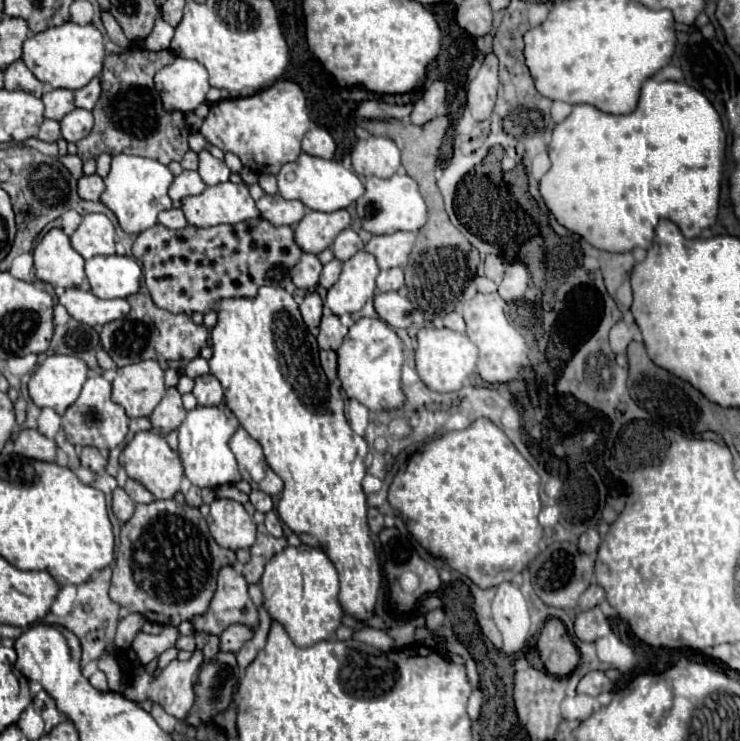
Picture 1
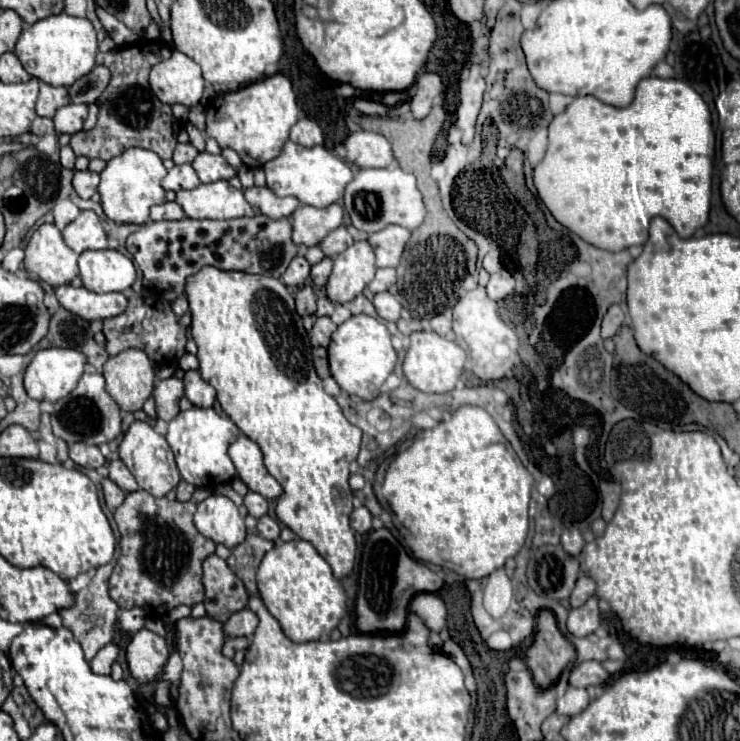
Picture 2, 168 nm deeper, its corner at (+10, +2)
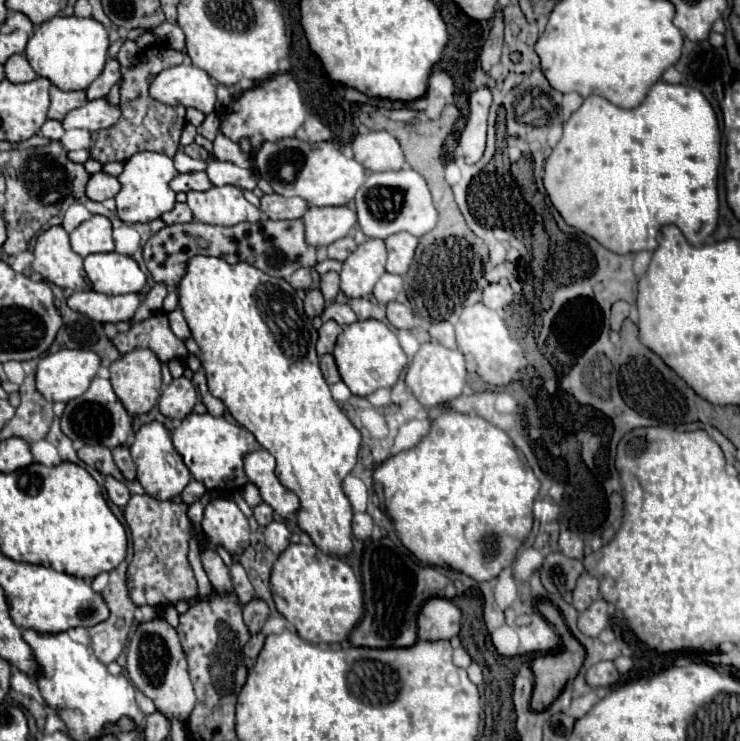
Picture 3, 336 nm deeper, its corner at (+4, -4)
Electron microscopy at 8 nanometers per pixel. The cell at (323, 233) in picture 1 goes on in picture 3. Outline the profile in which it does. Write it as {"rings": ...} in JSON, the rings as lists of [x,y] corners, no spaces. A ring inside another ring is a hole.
{"rings":[[[347,206],[331,208],[309,208],[303,216],[305,222],[305,240],[311,246],[329,246],[335,240],[347,236],[355,224],[357,216]]]}

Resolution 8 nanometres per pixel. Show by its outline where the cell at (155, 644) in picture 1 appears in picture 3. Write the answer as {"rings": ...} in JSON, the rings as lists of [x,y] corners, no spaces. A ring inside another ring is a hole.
{"rings":[[[155,618],[151,622],[139,624],[133,632],[133,638],[129,642],[127,652],[127,674],[131,682],[155,702],[157,710],[165,714],[167,718],[179,718],[187,720],[193,706],[195,706],[195,692],[187,674],[187,662],[185,654],[181,650],[177,632],[161,618]]]}

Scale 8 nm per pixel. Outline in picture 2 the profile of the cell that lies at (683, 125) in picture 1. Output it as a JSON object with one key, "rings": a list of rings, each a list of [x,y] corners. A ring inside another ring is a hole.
{"rings":[[[649,76],[643,78],[637,86],[637,94],[635,100],[625,106],[625,108],[615,108],[609,104],[603,104],[601,100],[597,100],[595,96],[577,96],[565,112],[557,114],[553,118],[553,122],[549,124],[549,148],[545,158],[535,166],[535,174],[533,174],[533,182],[537,188],[539,198],[545,202],[545,206],[549,208],[549,212],[555,216],[555,220],[559,224],[563,224],[565,228],[569,228],[571,232],[579,234],[585,242],[607,250],[607,252],[619,252],[625,250],[629,246],[637,246],[637,244],[645,244],[647,242],[647,230],[649,230],[649,222],[655,216],[665,218],[681,238],[691,238],[693,232],[701,226],[707,224],[709,220],[709,206],[712,195],[712,174],[713,174],[713,156],[715,152],[715,134],[711,124],[711,114],[707,104],[703,102],[703,98],[685,82],[669,78],[657,78],[657,76]]]}

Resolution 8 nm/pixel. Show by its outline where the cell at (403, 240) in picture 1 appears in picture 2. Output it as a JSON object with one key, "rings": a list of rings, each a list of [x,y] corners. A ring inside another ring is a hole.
{"rings":[[[387,226],[385,230],[369,234],[369,244],[375,250],[377,266],[397,266],[411,232],[401,226]]]}

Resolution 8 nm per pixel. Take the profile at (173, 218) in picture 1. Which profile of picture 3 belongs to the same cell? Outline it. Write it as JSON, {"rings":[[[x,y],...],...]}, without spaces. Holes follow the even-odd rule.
{"rings":[[[175,204],[175,208],[169,210],[169,212],[165,212],[161,216],[161,220],[165,224],[177,224],[177,222],[191,222],[193,216],[191,216],[191,210],[189,210],[187,204]]]}

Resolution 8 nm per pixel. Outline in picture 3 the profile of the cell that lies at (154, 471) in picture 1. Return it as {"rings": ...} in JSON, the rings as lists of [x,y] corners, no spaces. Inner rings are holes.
{"rings":[[[149,422],[139,428],[135,434],[135,442],[131,444],[131,458],[135,460],[137,466],[137,482],[145,488],[145,492],[157,500],[171,500],[177,494],[183,492],[183,488],[189,484],[191,474],[187,466],[183,464],[181,456],[171,444],[171,436],[165,430],[161,422]]]}

